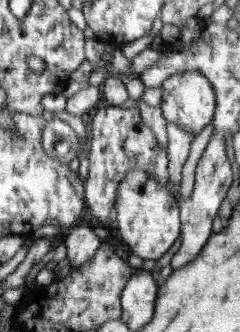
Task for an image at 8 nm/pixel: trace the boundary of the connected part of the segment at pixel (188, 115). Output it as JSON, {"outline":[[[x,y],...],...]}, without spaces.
{"outline":[[[198,71],[173,74],[162,83],[161,91],[162,100],[159,108],[166,122],[176,123],[183,130],[193,132],[195,136],[212,120],[214,110],[217,110],[217,98],[214,98],[212,84]]]}

